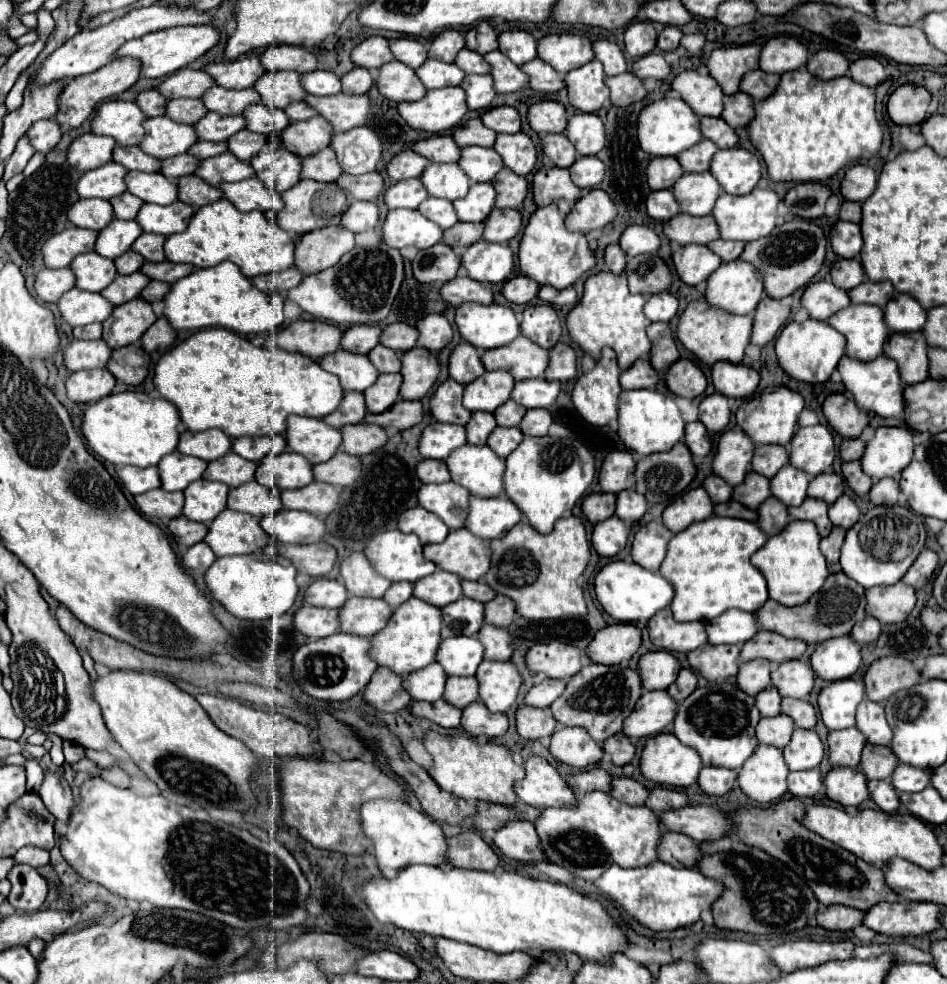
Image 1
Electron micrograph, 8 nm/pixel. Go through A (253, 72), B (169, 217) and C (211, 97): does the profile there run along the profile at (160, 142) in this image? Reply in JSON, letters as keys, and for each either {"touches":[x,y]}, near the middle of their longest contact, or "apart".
{"A":"apart","B":"apart","C":"apart"}

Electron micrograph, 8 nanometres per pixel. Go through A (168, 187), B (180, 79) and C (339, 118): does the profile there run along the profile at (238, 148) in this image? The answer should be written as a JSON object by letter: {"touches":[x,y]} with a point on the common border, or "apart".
{"A":"apart","B":"apart","C":"apart"}

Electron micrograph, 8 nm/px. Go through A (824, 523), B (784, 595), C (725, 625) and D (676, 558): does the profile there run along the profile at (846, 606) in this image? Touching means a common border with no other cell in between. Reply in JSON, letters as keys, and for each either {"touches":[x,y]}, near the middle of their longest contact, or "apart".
{"A":"apart","B":{"touches":[802,603]},"C":{"touches":[758,621]},"D":{"touches":[761,606]}}

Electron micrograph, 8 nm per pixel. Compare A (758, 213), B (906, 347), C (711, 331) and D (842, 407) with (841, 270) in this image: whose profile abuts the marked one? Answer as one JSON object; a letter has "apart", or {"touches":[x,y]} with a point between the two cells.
{"A":"apart","B":"apart","C":"apart","D":"apart"}

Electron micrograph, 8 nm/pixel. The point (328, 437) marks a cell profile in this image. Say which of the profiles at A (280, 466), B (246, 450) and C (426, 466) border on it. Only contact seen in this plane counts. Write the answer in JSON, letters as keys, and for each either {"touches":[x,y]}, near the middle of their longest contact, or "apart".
{"A":{"touches":[301,455]},"B":{"touches":[285,441]},"C":"apart"}

